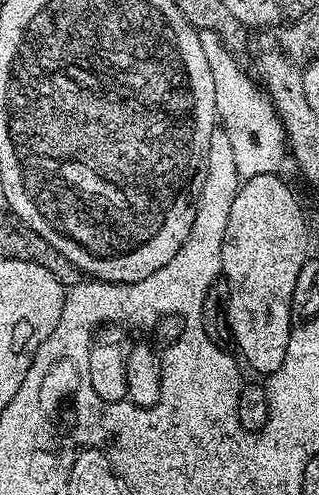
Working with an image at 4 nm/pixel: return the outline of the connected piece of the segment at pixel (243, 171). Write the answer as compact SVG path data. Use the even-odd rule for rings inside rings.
M244 66L237 70L241 79L215 81L217 122L231 141L235 169L242 180L280 172L281 161L287 157L287 145L276 112L260 86L252 84Z

